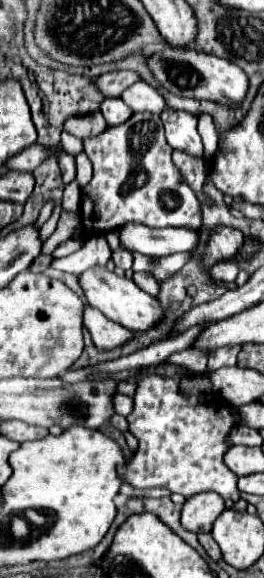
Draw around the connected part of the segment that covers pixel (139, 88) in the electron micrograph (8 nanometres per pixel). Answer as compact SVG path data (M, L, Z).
M135 82L129 86L123 94L121 100L133 110L133 112L161 112L165 108L165 100L159 94L157 88L149 86L147 82Z

